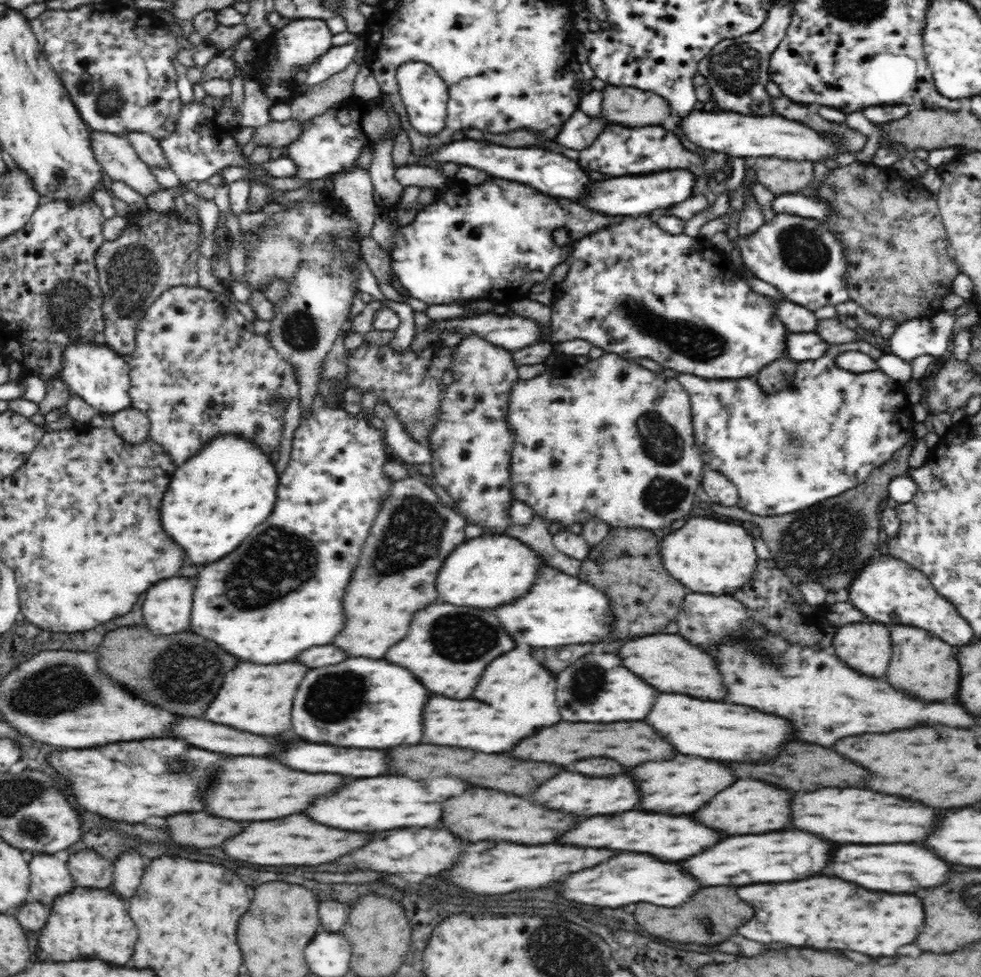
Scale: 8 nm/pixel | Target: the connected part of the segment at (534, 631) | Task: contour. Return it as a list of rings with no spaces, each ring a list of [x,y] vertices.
[[[542,565],[538,576],[540,580],[530,596],[498,610],[502,624],[512,636],[516,636],[514,638],[516,642],[526,642],[530,646],[544,646],[544,648],[590,644],[590,640],[598,640],[598,636],[606,636],[606,622],[610,622],[608,626],[614,628],[609,600],[602,590],[579,577],[559,572],[549,565]]]

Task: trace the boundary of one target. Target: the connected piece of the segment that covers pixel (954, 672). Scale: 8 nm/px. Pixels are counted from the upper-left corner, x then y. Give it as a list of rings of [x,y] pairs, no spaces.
[[[892,626],[890,632],[892,632],[892,640],[894,640],[892,646],[896,646],[892,664],[888,668],[892,682],[914,688],[916,692],[910,692],[910,694],[916,694],[924,700],[948,700],[954,696],[954,692],[958,692],[958,660],[956,660],[956,648],[954,646],[946,644],[944,640],[940,640],[936,636],[930,636],[930,632],[922,632],[922,628]]]

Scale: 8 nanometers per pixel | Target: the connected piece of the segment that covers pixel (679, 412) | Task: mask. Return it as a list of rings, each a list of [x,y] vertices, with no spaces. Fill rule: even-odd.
[[[604,353],[599,359],[588,361],[570,372],[559,370],[558,367],[545,370],[543,374],[524,381],[519,379],[510,394],[509,421],[512,429],[516,431],[516,442],[512,450],[512,493],[516,500],[533,509],[539,518],[550,522],[560,521],[564,525],[573,522],[585,521],[588,517],[596,515],[614,526],[640,526],[647,530],[664,528],[670,522],[686,516],[696,506],[696,490],[701,484],[703,471],[706,469],[698,447],[695,446],[694,425],[691,423],[691,402],[686,389],[678,379],[666,378],[642,367],[640,363],[631,361],[614,353]]]

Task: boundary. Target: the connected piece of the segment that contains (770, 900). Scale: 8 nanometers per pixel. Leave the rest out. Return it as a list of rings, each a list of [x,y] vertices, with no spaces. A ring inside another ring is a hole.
[[[828,876],[810,878],[792,884],[752,884],[738,888],[742,900],[756,908],[756,916],[740,926],[740,934],[756,942],[786,942],[792,946],[806,946],[814,950],[850,950],[870,956],[896,958],[898,950],[914,944],[914,936],[922,932],[922,900],[908,894],[886,894],[868,888],[858,888],[858,884],[846,884],[846,880],[834,880]]]

